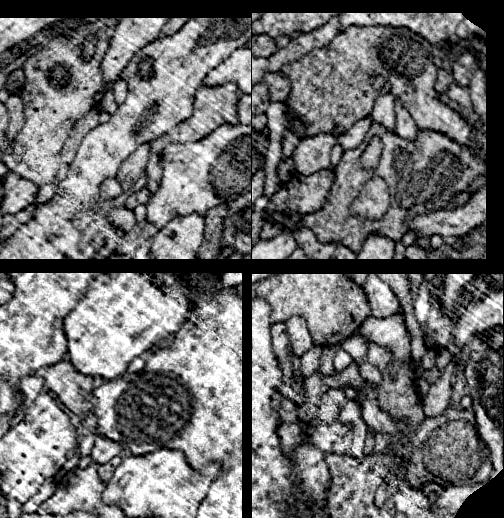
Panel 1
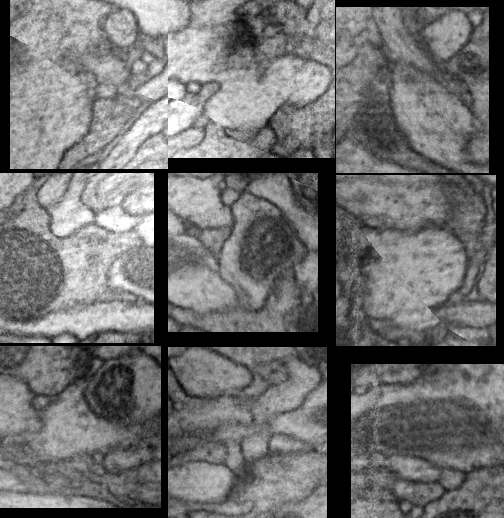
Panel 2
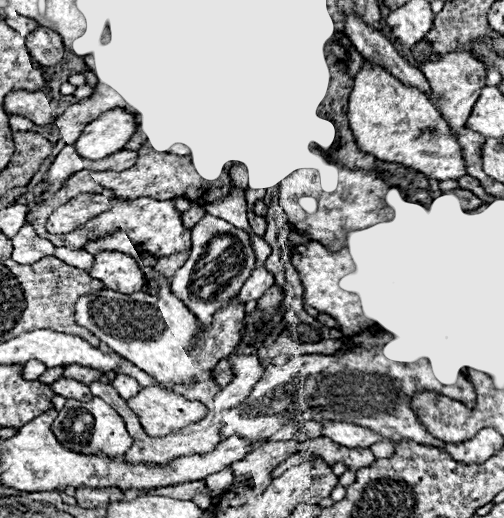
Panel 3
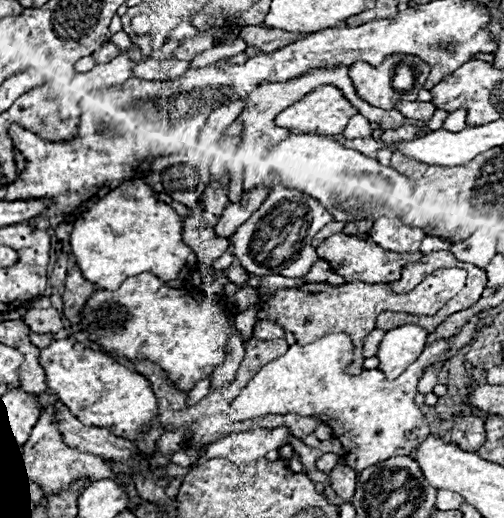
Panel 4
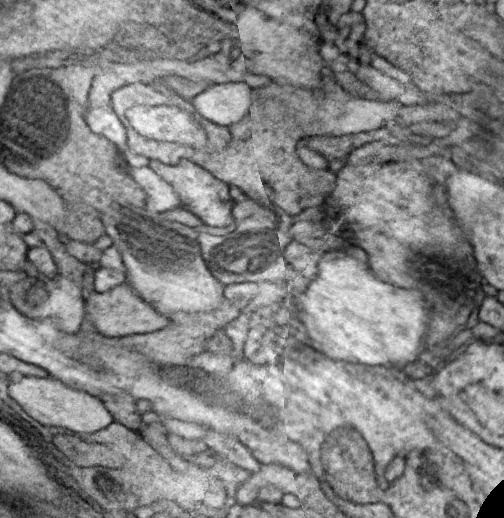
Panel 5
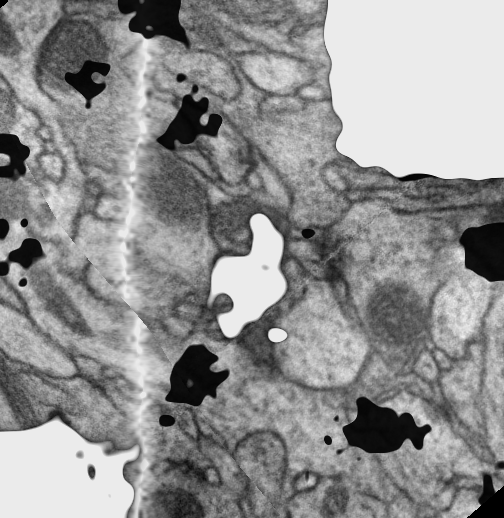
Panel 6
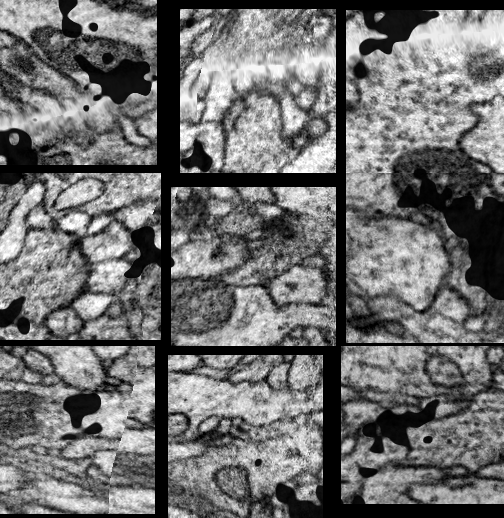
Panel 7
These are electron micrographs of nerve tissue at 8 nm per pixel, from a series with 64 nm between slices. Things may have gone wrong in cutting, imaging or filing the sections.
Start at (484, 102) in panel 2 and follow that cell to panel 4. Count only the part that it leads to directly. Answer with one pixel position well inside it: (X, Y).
(47, 461)

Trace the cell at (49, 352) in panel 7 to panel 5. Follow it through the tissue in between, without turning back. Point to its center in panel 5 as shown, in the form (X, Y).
(61, 300)

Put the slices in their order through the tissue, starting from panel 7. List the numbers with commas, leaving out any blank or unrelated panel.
7, 1, 6, 5, 4, 3, 2

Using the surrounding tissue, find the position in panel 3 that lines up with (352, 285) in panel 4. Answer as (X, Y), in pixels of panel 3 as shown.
(164, 196)

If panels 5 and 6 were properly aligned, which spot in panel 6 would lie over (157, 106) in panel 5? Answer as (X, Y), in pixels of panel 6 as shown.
(196, 51)

